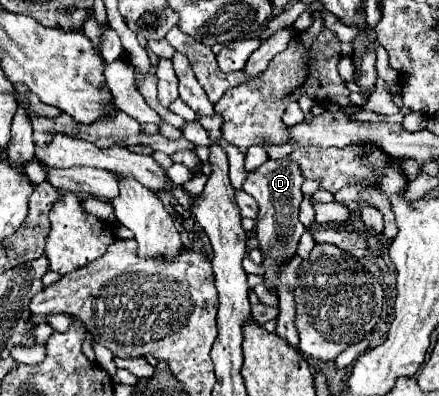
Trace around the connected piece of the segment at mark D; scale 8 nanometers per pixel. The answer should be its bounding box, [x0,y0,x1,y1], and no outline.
[243,156,305,286]

